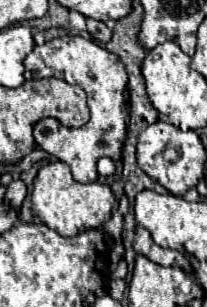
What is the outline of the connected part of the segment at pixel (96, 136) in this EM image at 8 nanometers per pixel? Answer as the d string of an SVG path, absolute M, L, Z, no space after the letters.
M62 36L42 46L34 46L34 50L24 60L26 80L34 78L60 78L68 84L78 84L88 94L90 120L82 128L34 128L34 140L48 154L66 162L72 170L74 180L78 182L96 182L98 170L96 164L100 158L108 156L114 162L122 158L122 148L126 140L126 120L128 120L128 76L120 58L108 50L104 50L94 40L86 40L82 36Z

